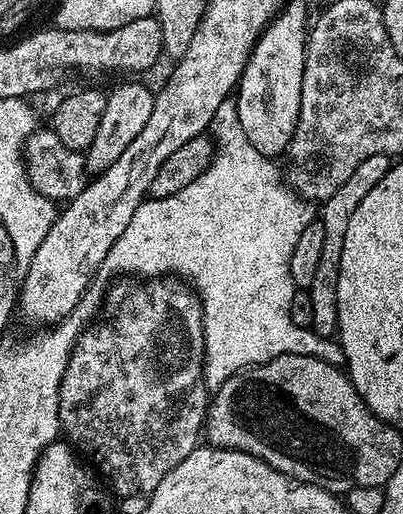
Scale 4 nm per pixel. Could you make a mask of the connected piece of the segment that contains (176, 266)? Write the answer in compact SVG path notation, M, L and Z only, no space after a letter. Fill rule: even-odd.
M243 151L243 155L247 155L251 163L259 163L259 167L247 167L247 171L239 167L239 171L235 171L243 183L235 183L235 187L239 187L239 191L235 191L239 199L223 199L223 231L219 231L219 203L211 199L211 179L203 179L203 183L199 183L199 187L191 187L191 191L181 189L183 195L179 195L179 199L171 196L144 199L137 213L133 213L133 221L125 225L127 267L143 267L143 275L155 271L183 271L184 275L195 279L203 291L206 351L203 378L211 389L219 388L240 371L260 367L262 363L268 363L282 355L312 355L336 365L344 362L343 348L338 342L318 338L310 327L293 325L289 317L291 302L297 290L289 273L289 261L301 233L305 233L305 227L291 227L291 223L303 215L303 211L299 211L299 207L291 207L291 203L299 203L303 199L294 190L275 180L275 167L271 164L274 162L268 156L261 153L251 155L251 151ZM207 203L211 203L211 227L215 227L211 235L207 235Z

